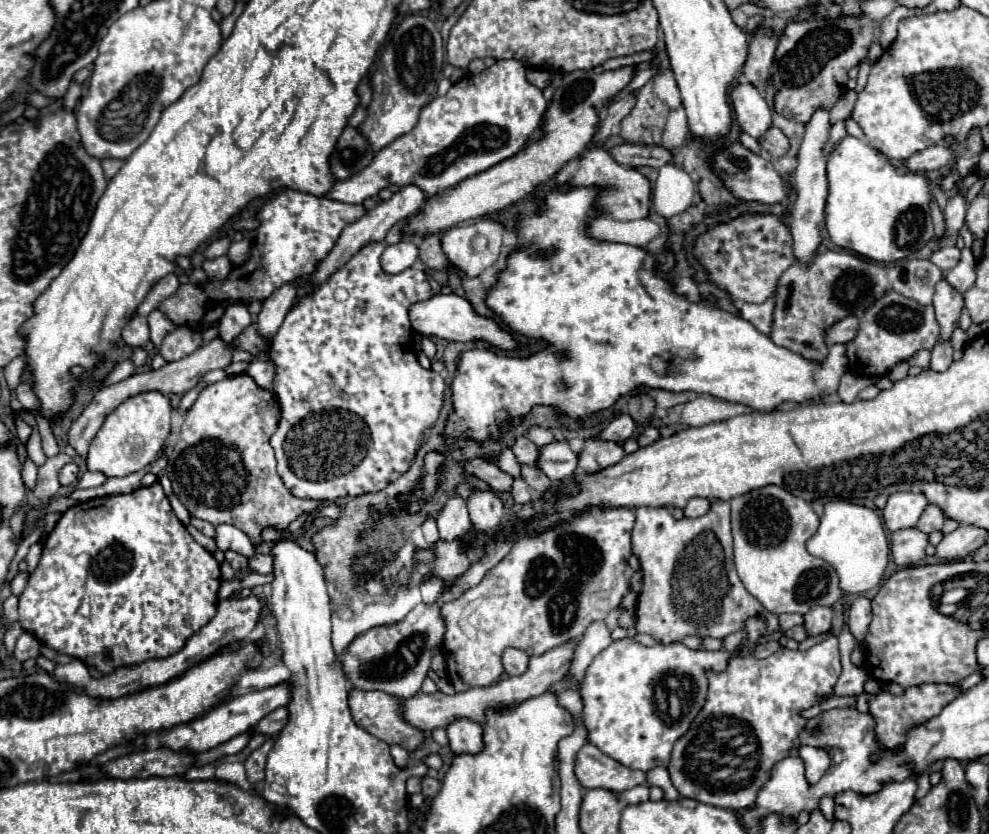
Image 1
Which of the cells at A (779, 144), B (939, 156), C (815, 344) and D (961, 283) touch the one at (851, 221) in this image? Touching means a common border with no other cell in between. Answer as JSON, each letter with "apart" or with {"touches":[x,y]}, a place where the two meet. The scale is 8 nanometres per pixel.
{"A":"apart","B":{"touches":[914,171]},"C":{"touches":[857,254]},"D":"apart"}

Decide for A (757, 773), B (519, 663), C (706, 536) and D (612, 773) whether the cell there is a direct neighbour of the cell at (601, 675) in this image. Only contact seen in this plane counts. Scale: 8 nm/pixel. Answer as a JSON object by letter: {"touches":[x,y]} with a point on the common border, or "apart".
{"A":{"touches":[701,707]},"B":"apart","C":{"touches":[670,642]},"D":{"touches":[615,758]}}

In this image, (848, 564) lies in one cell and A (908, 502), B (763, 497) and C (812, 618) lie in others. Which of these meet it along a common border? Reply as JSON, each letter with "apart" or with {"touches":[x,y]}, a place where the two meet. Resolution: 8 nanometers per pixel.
{"A":{"touches":[882,522]},"B":{"touches":[822,558]},"C":"apart"}

